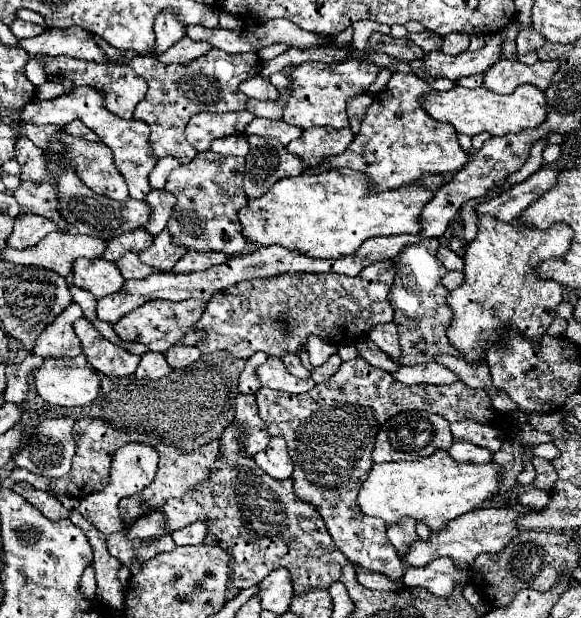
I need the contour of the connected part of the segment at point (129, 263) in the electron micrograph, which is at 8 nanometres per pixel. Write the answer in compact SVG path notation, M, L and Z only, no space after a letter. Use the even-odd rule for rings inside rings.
M126 253L120 261L118 261L118 267L120 271L124 273L126 279L144 279L144 277L150 277L152 273L158 273L156 269L152 269L150 265L142 263L138 253Z

